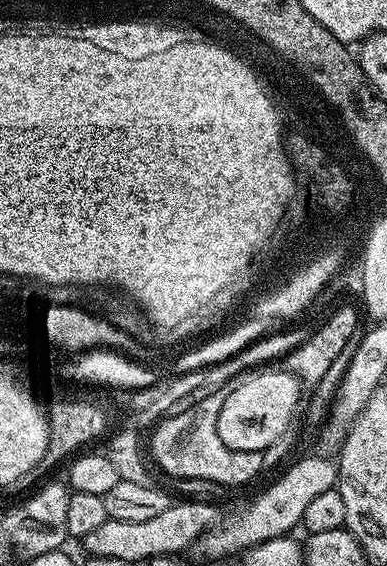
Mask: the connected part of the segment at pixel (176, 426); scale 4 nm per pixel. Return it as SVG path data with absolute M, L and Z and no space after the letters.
M207 396L207 400L199 400L199 404L178 414L169 414L152 427L148 435L150 438L147 450L153 453L153 458L163 473L170 474L173 478L194 478L197 482L214 482L217 486L245 486L260 472L262 455L258 451L232 450L227 448L227 444L223 444L223 440L219 440L219 408L223 408L221 398Z

